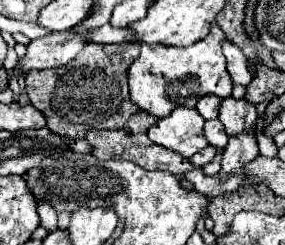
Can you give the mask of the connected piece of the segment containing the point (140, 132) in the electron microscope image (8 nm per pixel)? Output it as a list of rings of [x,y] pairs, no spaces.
[[[136,112],[130,118],[130,128],[120,128],[120,130],[92,130],[88,132],[86,140],[94,146],[92,154],[98,160],[130,160],[134,164],[138,164],[140,168],[146,170],[164,170],[170,172],[178,178],[182,178],[186,172],[190,172],[190,168],[194,166],[190,160],[186,160],[184,156],[178,156],[178,152],[170,152],[168,148],[162,148],[158,144],[154,144],[146,132],[148,128],[156,124],[156,116],[150,116],[148,112]]]

